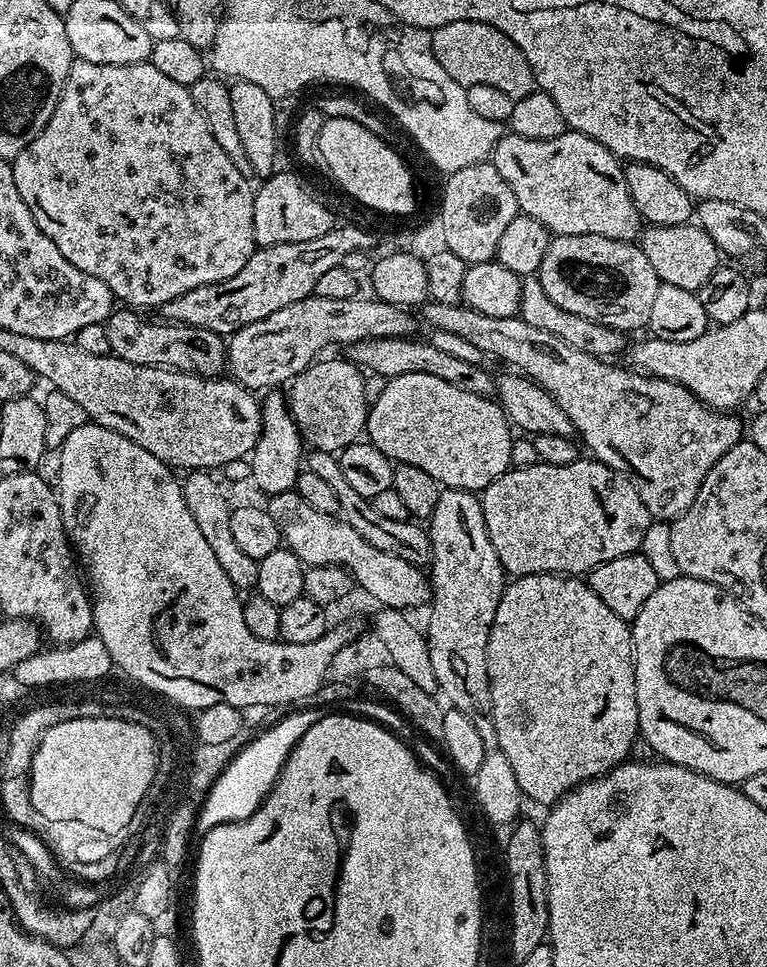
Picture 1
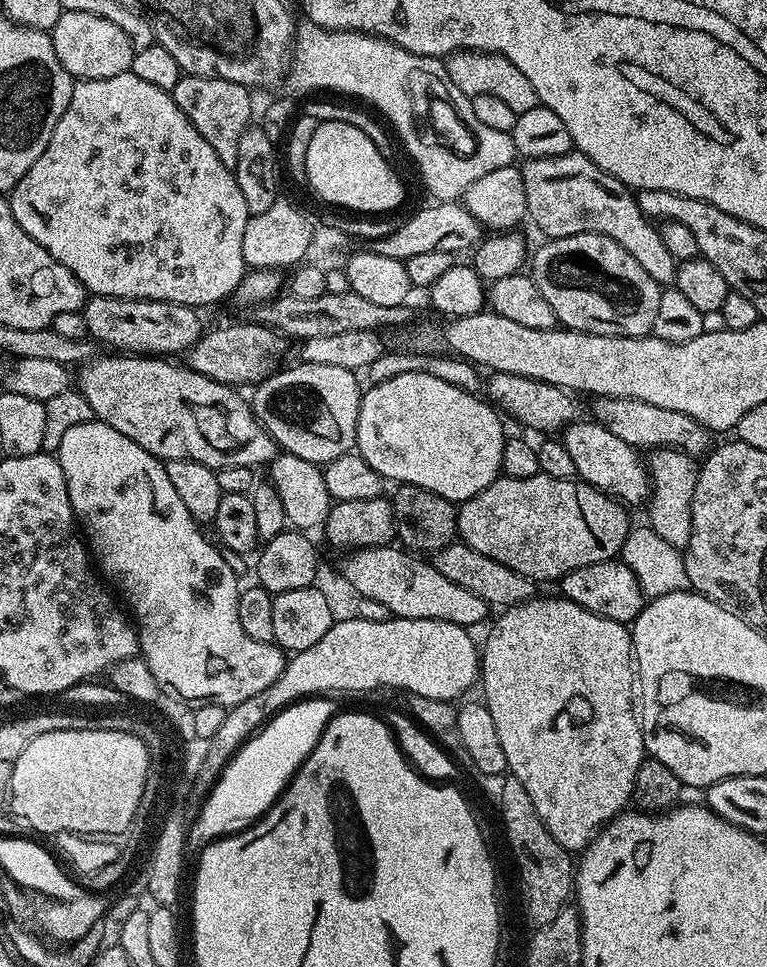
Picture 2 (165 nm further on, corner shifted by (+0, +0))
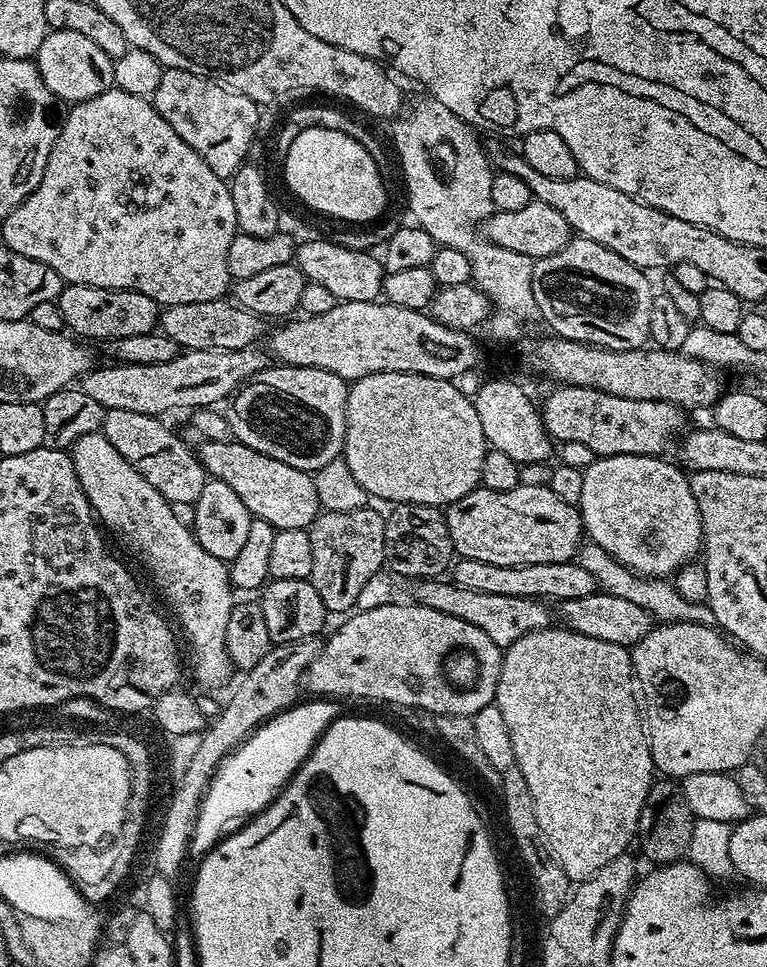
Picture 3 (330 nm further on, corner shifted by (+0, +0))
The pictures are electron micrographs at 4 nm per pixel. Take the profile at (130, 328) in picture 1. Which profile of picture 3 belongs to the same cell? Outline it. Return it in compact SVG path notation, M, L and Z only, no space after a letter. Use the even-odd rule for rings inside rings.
M85 284L65 286L60 291L58 303L62 310L65 329L88 342L134 338L134 334L157 331L162 311L161 305L156 304L154 298L141 292Z

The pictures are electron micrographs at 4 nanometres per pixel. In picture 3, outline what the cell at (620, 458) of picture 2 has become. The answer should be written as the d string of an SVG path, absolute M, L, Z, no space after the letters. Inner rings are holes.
M614 454L613 456L596 456L592 464L583 469L582 498L578 505L580 517L584 523L584 531L587 539L593 544L602 546L602 550L608 556L613 556L622 566L636 573L637 576L651 576L653 578L672 578L683 564L688 564L692 559L699 557L702 552L704 535L702 534L702 518L698 514L698 502L694 502L694 494L688 485L688 476L675 463L668 458L660 456L639 456L638 454Z

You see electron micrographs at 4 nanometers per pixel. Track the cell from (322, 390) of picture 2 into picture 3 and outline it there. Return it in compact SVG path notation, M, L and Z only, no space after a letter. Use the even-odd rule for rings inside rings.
M269 366L245 380L239 391L231 397L232 413L228 412L226 416L228 427L231 435L239 443L250 446L250 450L258 450L270 458L278 458L278 462L286 462L286 466L294 466L311 474L343 453L348 425L349 387L349 381L330 370Z

